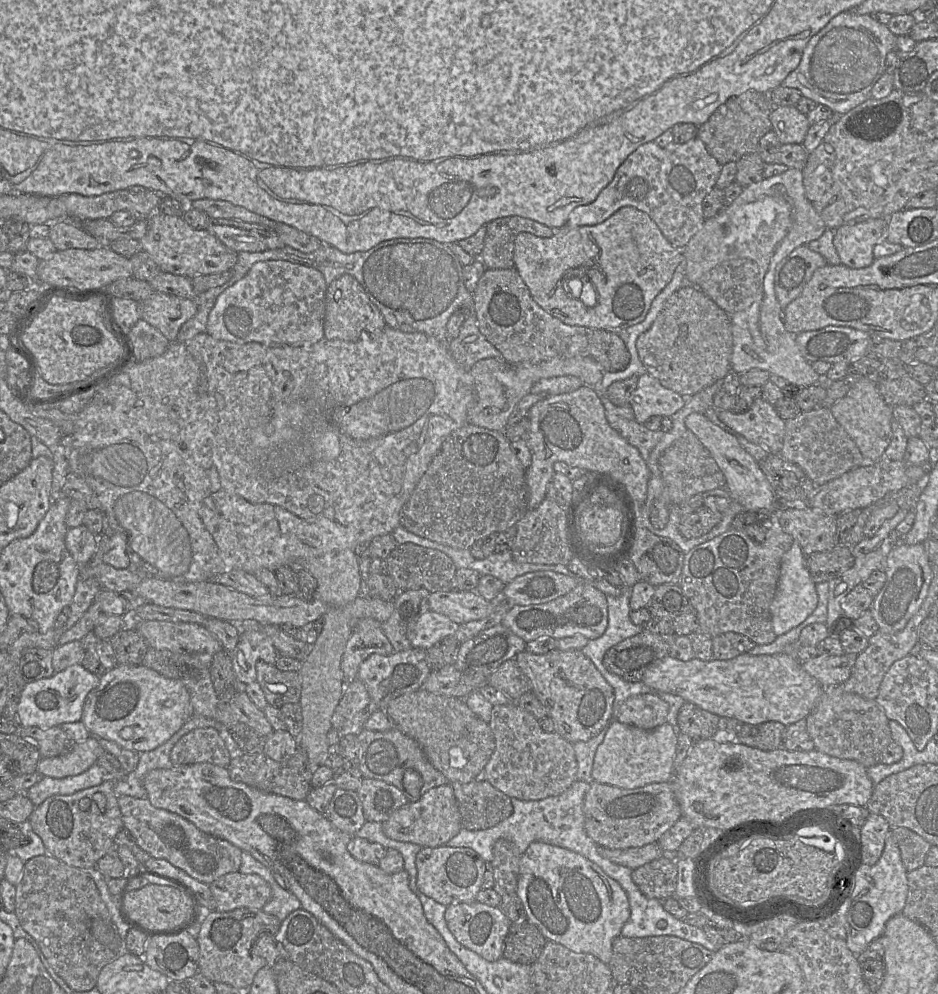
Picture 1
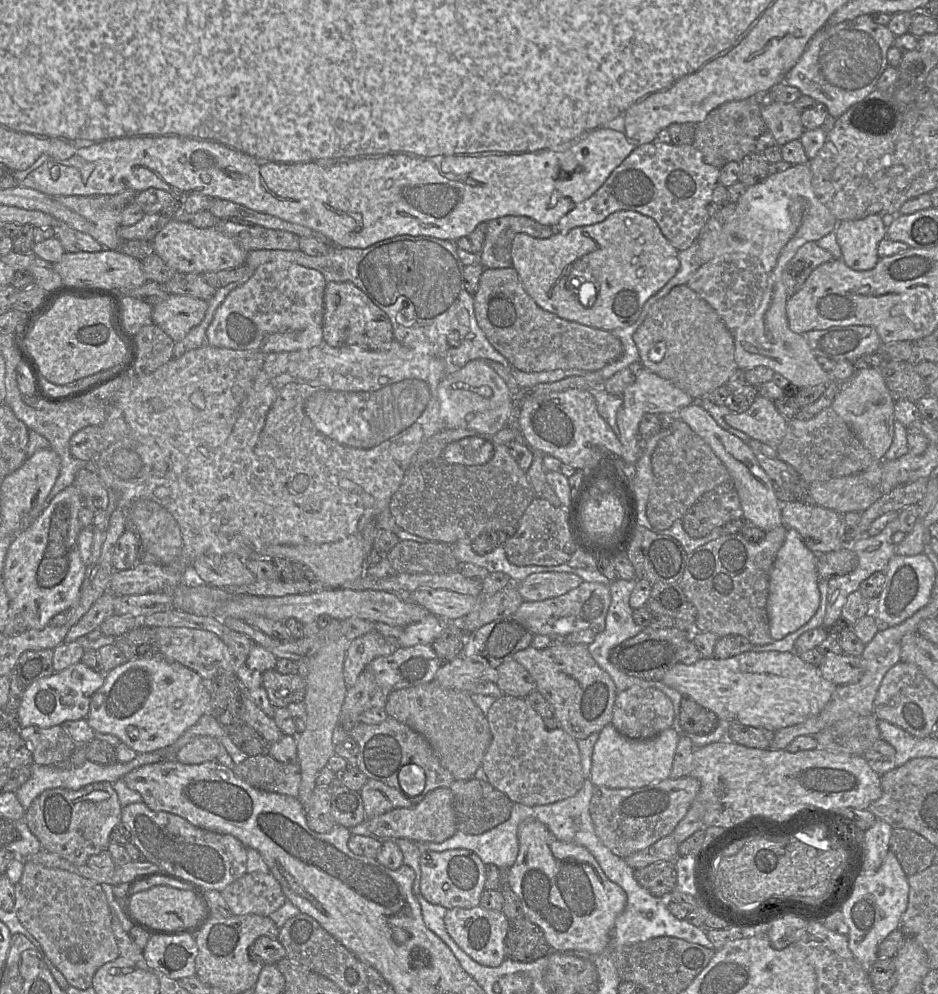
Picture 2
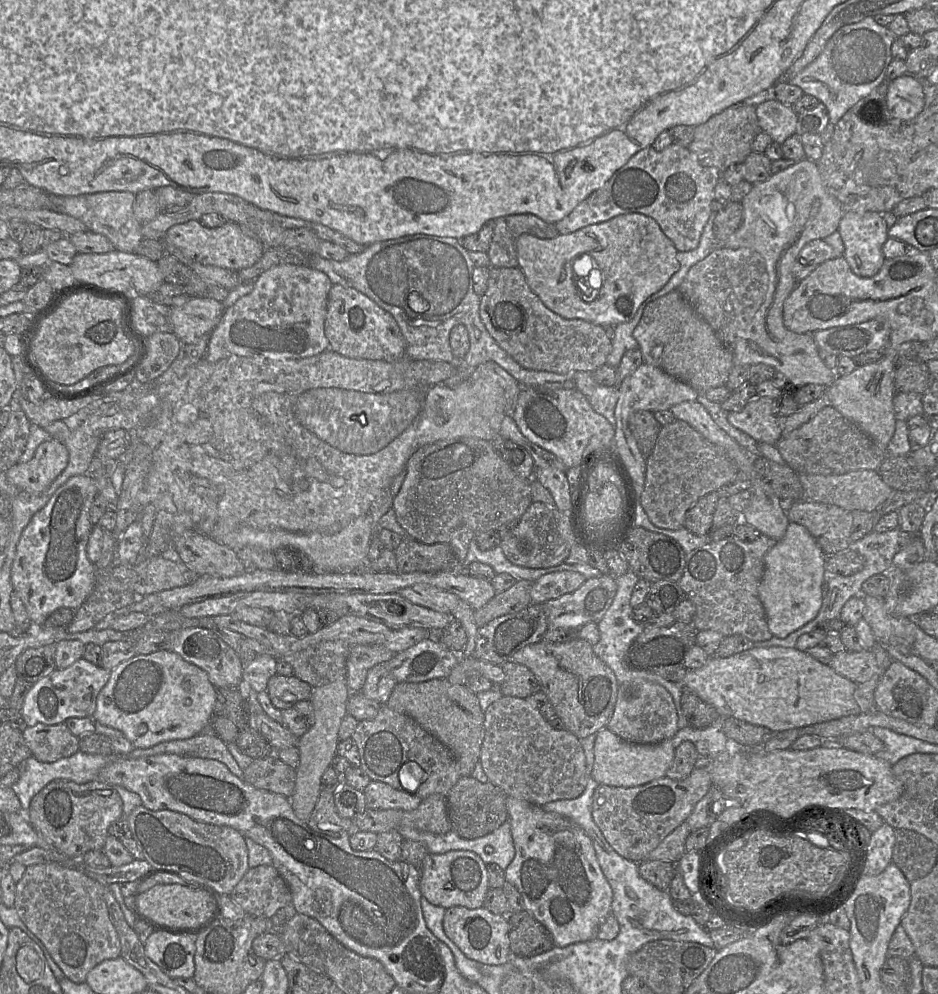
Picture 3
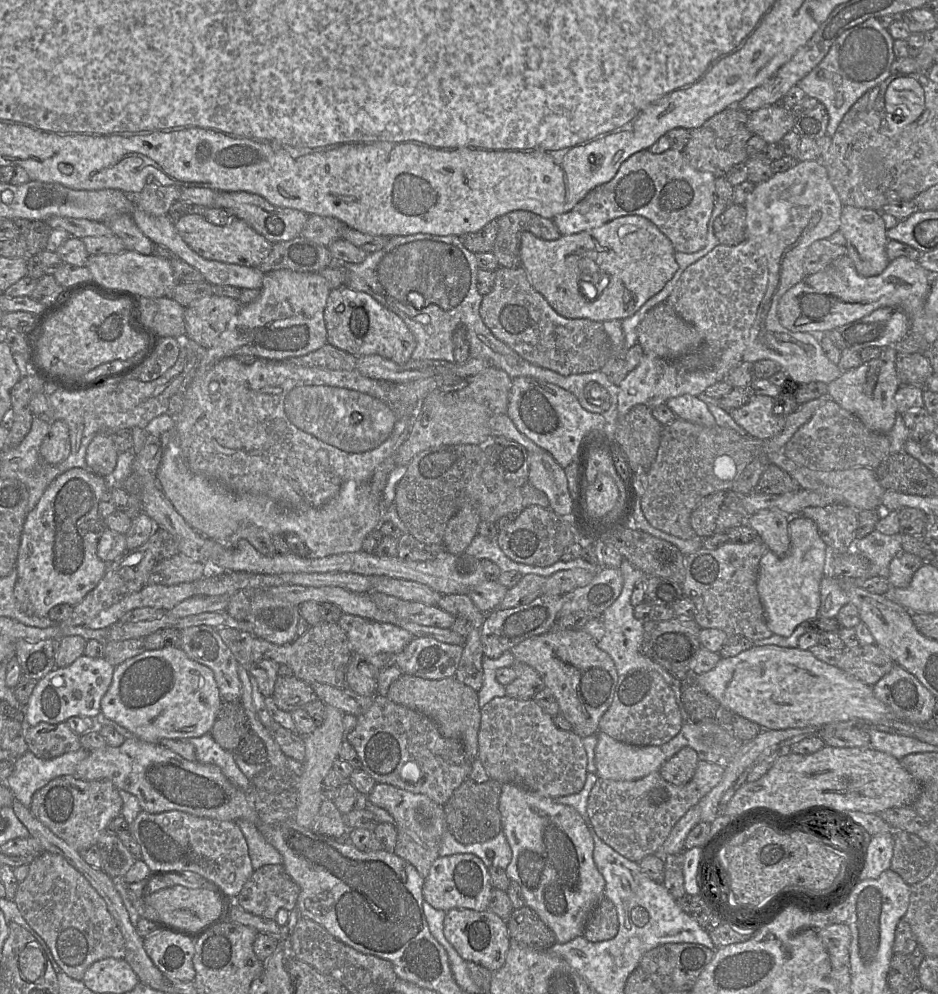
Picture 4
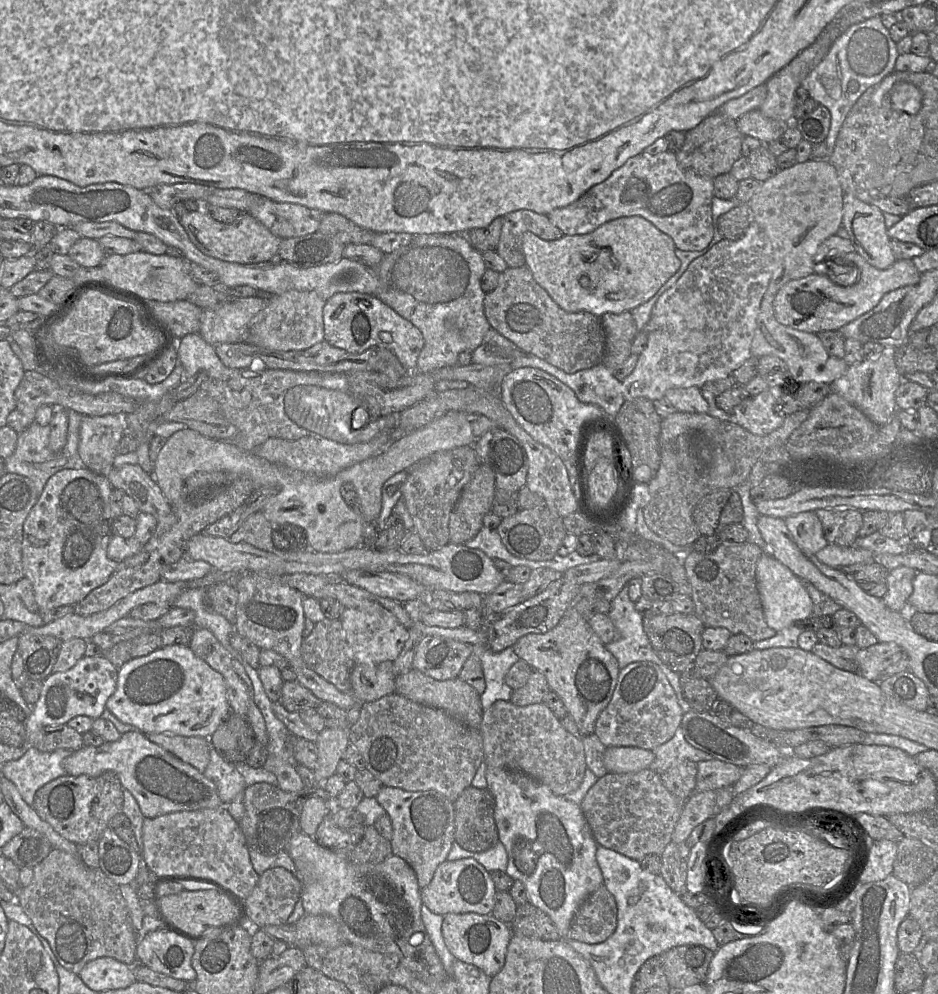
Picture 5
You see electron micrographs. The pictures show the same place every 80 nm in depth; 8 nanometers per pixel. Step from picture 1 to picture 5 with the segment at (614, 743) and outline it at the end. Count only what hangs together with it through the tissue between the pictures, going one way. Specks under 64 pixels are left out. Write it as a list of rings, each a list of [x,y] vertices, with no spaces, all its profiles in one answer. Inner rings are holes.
[[[606,747],[603,763],[608,772],[629,773],[648,769],[655,755],[638,747]]]

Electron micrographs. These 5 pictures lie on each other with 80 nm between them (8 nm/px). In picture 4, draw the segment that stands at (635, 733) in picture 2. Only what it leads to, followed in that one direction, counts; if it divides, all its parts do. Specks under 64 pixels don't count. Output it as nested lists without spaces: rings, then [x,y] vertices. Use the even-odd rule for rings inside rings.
[[[635,670],[619,676],[613,701],[599,721],[598,730],[633,746],[661,746],[673,739],[683,725],[674,692],[655,671]]]

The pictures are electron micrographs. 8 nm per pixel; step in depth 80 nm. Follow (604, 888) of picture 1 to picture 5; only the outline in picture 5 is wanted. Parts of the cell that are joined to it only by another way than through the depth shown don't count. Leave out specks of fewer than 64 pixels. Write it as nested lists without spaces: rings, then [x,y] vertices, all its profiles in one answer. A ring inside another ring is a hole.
[[[487,767],[486,781],[487,789],[494,799],[494,820],[498,838],[508,856],[506,874],[524,884],[527,902],[546,913],[554,923],[561,939],[566,938],[578,907],[603,884],[603,876],[596,862],[598,844],[580,805],[555,795],[546,785],[523,773]]]

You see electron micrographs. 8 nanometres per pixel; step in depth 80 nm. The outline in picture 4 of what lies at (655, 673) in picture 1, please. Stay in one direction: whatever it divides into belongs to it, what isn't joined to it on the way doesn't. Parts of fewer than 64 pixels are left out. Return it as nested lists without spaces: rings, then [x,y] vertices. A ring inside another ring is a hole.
[[[753,646],[734,657],[721,658],[712,670],[696,676],[696,681],[720,706],[756,723],[762,730],[823,727],[851,719],[863,720],[866,725],[862,729],[869,729],[900,720],[874,696],[872,686],[798,647]]]

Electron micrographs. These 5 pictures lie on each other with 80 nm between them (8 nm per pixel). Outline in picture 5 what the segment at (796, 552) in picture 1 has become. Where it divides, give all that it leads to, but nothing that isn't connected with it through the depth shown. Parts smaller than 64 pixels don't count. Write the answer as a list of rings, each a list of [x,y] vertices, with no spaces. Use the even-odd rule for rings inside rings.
[[[814,511],[801,512],[784,521],[797,546],[805,554],[815,555],[828,545],[821,521]],[[762,554],[757,561],[756,586],[765,621],[776,632],[811,616],[813,603],[802,580],[773,556]]]

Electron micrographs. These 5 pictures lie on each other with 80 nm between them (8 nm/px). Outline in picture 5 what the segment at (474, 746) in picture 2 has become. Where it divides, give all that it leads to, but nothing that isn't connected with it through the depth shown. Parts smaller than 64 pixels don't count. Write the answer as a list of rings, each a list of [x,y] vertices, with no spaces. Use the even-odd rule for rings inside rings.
[[[412,668],[407,673],[396,677],[395,693],[416,703],[442,709],[469,727],[480,729],[483,716],[480,695],[470,684],[458,677],[449,680],[435,680]]]

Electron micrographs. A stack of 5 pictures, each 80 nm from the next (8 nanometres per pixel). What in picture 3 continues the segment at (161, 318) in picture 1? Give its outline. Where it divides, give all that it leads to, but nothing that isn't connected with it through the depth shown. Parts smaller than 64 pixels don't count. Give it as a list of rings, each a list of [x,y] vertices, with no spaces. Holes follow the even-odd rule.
[[[192,297],[183,305],[170,308],[170,330],[183,344],[196,343],[204,335],[210,335],[224,313],[223,303],[211,298]]]

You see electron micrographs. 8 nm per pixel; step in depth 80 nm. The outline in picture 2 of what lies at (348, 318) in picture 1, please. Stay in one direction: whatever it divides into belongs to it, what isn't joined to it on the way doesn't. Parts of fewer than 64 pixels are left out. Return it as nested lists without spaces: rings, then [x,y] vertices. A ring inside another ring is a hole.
[[[328,282],[324,292],[323,339],[331,347],[358,346],[379,350],[387,347],[394,335],[389,317],[362,290],[351,282]]]

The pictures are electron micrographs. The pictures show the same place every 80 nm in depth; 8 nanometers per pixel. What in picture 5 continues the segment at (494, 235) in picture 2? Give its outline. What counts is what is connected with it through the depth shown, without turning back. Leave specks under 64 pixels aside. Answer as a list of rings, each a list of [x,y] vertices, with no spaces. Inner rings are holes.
[[[521,209],[503,216],[497,253],[508,267],[517,268],[525,265],[523,252],[523,234],[532,232],[546,241],[560,239],[564,234],[554,226],[547,215],[532,210]]]

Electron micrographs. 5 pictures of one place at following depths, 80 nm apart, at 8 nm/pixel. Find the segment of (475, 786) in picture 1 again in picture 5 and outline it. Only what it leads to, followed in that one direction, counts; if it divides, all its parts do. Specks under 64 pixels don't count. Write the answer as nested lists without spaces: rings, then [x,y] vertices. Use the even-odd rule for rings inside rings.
[[[472,785],[453,802],[455,841],[465,850],[483,852],[498,841],[494,799],[487,788]]]

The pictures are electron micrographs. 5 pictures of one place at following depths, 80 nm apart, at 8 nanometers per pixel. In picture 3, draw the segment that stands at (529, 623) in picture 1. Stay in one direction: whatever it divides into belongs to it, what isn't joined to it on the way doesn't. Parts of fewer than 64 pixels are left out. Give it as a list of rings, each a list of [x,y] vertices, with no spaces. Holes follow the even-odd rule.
[[[603,574],[589,578],[574,592],[543,603],[548,629],[579,629],[587,623],[599,623],[617,592],[615,577]]]

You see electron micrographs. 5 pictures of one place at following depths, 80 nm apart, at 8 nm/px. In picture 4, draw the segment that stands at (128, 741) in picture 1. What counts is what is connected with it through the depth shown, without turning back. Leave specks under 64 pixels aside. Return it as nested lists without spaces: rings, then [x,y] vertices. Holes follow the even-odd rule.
[[[180,647],[146,650],[115,667],[112,682],[101,699],[101,713],[128,729],[134,737],[159,743],[164,739],[197,738],[211,732],[222,703],[213,671],[192,659]]]

